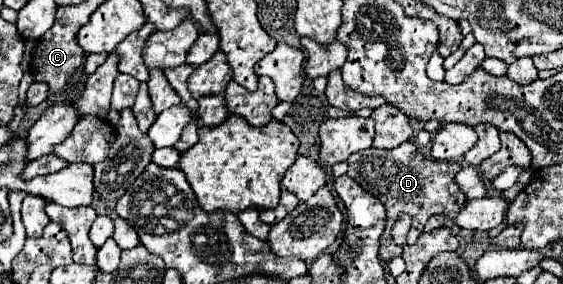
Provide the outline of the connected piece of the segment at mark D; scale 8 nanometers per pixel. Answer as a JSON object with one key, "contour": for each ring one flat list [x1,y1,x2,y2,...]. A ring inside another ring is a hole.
{"contour":[[409,141,401,143,399,147,389,149,389,151,375,149,375,147,357,151,347,159,347,165,349,165,347,175,351,179,355,179,365,191,375,195,385,205,387,225,381,235,383,251,379,251,379,257,383,261,389,261,391,257,401,255,401,245,397,245,391,239,391,229,401,213,407,213,413,217,413,225,407,233,407,243,413,245,429,217,447,215,449,219,455,219,457,213,461,211,461,207,465,205,465,195,453,181,455,173,461,169,461,165,457,161,431,161],[443,185,447,185,447,189]]}

